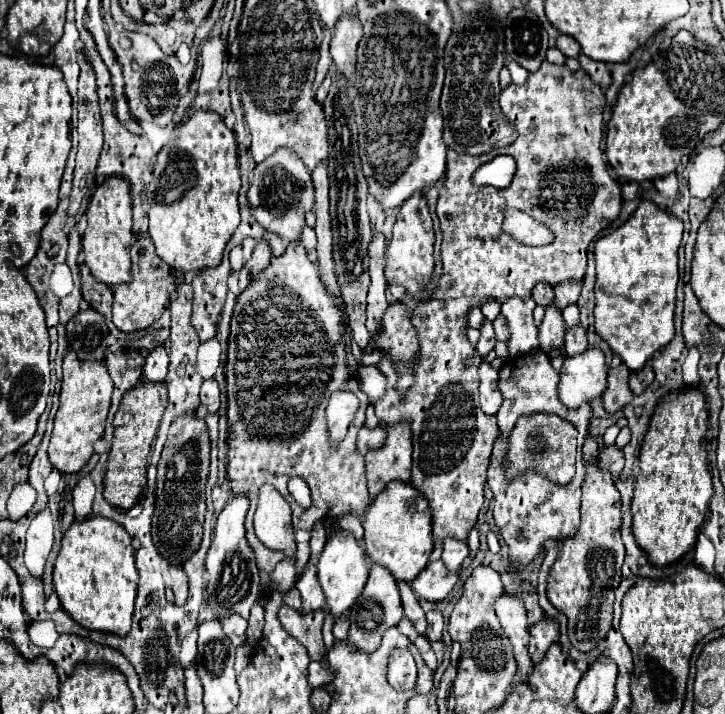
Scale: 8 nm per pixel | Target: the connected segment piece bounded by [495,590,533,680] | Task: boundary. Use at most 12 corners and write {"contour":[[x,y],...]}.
{"contour":[[503,590],[495,612],[513,644],[519,678],[533,670],[521,598]]}

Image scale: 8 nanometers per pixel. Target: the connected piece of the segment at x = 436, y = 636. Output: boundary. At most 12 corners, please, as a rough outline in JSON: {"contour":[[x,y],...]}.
{"contour":[[427,612],[429,640],[441,640],[443,622],[441,612]]}

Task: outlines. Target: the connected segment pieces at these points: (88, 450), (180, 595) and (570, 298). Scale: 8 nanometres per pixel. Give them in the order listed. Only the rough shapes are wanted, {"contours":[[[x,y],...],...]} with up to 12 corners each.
{"contours":[[[63,360],[49,460],[79,472],[103,436],[113,382],[103,362]],[[173,566],[171,590],[175,604],[183,604],[187,594],[187,574]],[[565,280],[555,286],[559,308],[577,302],[581,282]]]}

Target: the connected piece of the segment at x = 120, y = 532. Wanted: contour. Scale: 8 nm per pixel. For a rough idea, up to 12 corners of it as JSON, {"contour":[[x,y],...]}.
{"contour":[[99,516],[71,524],[55,562],[61,608],[127,636],[131,536]]}

